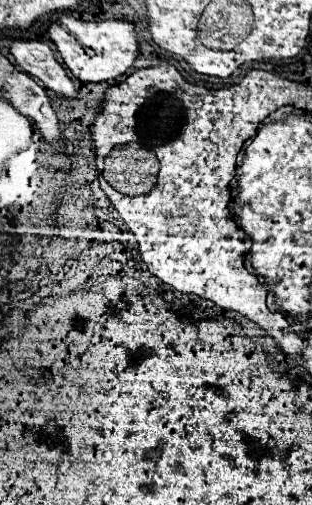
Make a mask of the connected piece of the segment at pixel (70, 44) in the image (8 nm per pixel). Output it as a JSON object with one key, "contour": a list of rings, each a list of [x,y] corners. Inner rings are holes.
{"contour":[[[61,17],[51,23],[49,37],[55,41],[63,63],[69,67],[69,71],[83,83],[99,83],[121,77],[137,59],[139,55],[139,39],[137,29],[127,19],[115,19],[115,21],[99,21],[89,23],[75,17]]]}

